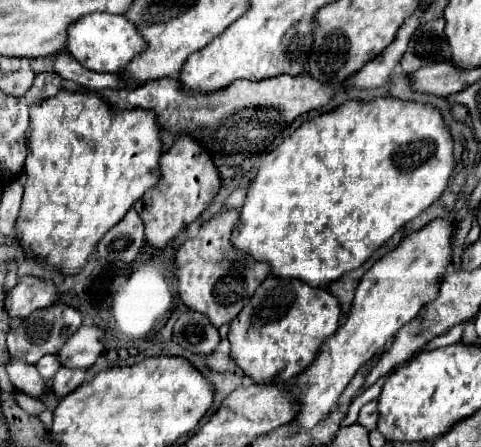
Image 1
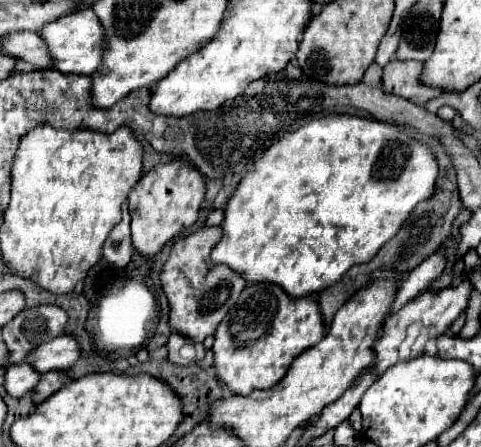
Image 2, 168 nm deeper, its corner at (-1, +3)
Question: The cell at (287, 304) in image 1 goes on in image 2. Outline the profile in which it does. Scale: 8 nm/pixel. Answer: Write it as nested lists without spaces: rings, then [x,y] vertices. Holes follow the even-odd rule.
[[[246,285],[238,303],[214,333],[216,377],[234,395],[248,395],[254,389],[270,389],[288,371],[290,363],[324,337],[324,323],[318,303],[310,297],[290,299],[278,285]]]

